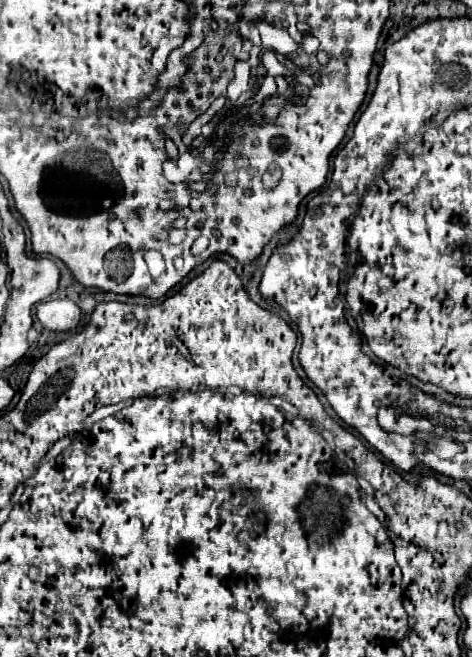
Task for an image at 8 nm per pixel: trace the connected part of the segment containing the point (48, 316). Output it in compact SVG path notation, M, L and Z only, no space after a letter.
M48 300L40 302L36 308L36 318L40 324L54 332L74 330L80 322L80 308L72 300Z

